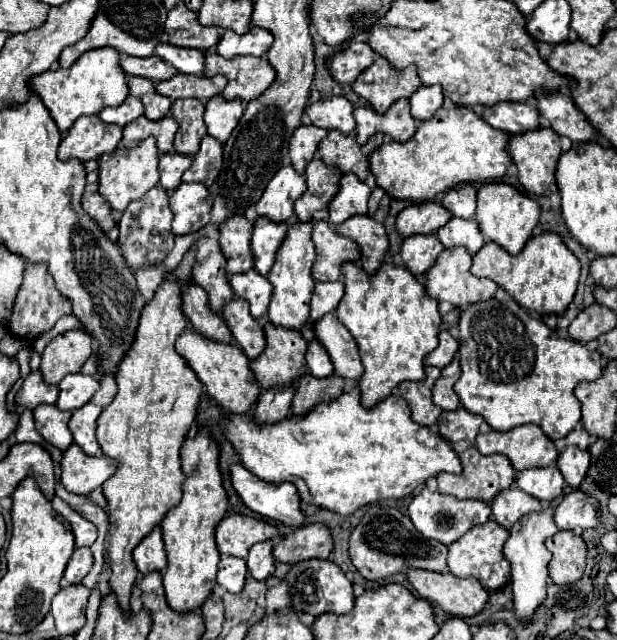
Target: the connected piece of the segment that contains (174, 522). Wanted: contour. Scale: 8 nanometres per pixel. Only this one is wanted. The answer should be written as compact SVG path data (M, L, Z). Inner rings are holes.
M200 426L194 438L184 440L182 444L182 472L186 474L186 482L182 486L184 496L178 506L170 508L160 528L156 526L142 542L134 548L134 562L142 574L152 570L164 570L164 590L168 604L174 610L196 610L204 604L212 588L216 586L216 570L220 562L220 552L214 542L214 530L218 522L224 518L228 508L228 494L222 486L222 472L218 466L220 446L210 436L208 426ZM166 546L166 550L164 550ZM168 554L168 564L166 564Z

